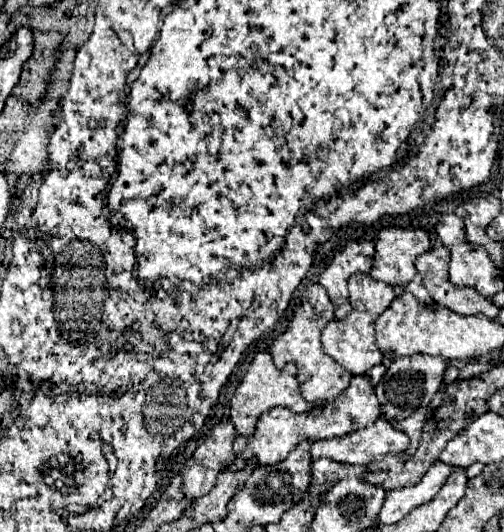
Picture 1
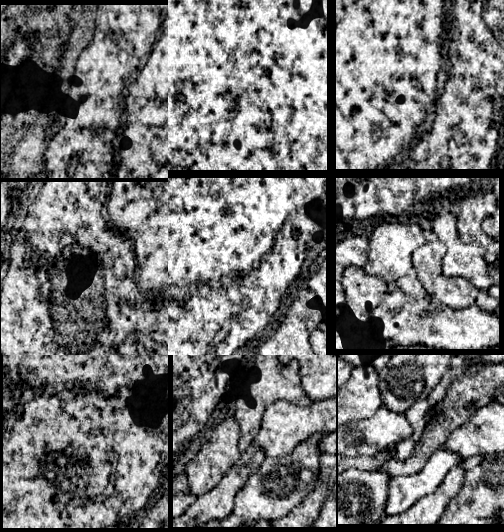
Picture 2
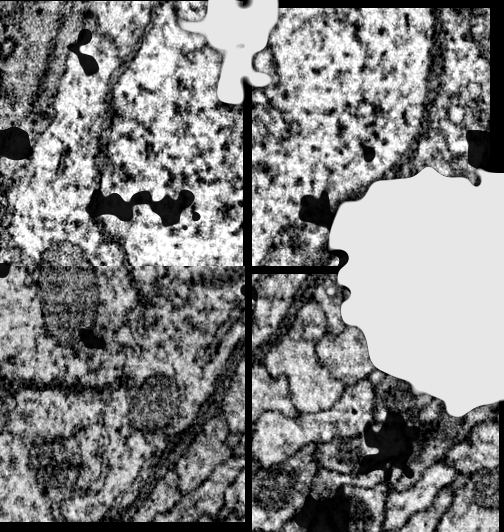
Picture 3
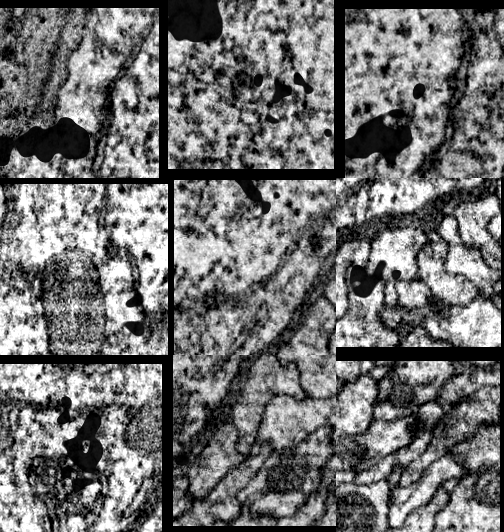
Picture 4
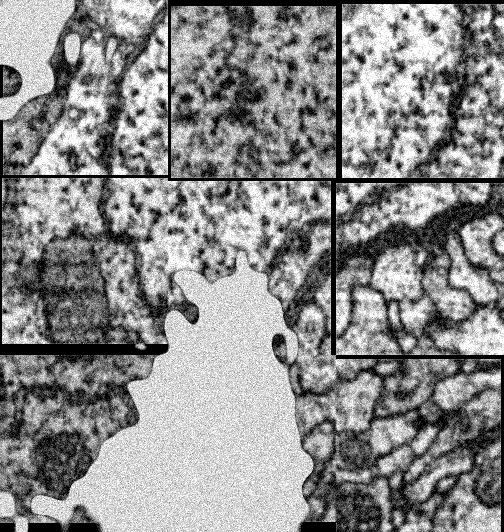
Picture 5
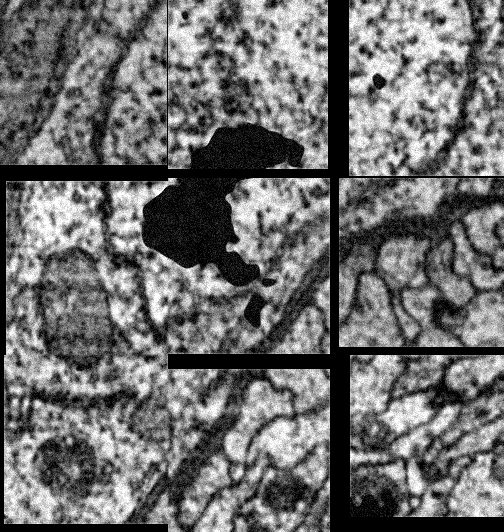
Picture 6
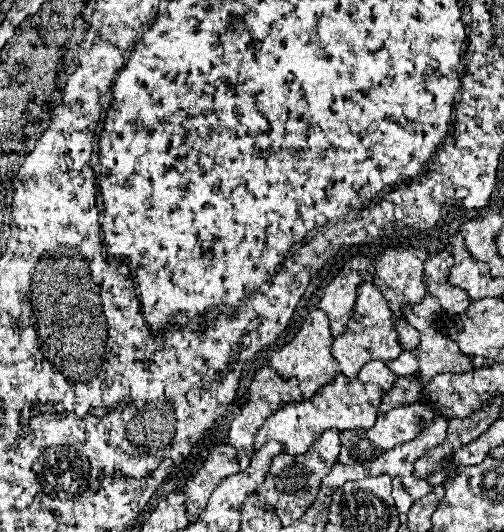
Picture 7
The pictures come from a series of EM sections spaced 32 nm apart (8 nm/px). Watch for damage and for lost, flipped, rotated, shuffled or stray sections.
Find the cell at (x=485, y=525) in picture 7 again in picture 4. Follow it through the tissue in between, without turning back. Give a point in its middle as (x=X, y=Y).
(x=490, y=502)

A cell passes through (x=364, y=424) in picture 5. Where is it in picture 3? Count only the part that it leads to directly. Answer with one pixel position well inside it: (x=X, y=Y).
(x=277, y=438)

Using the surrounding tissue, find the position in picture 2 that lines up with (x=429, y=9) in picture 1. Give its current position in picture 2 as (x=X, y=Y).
(x=429, y=0)

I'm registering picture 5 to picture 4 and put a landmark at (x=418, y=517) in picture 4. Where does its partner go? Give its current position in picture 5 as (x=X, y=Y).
(x=420, y=515)

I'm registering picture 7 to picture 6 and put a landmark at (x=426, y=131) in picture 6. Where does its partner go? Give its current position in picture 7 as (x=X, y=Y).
(x=413, y=133)

